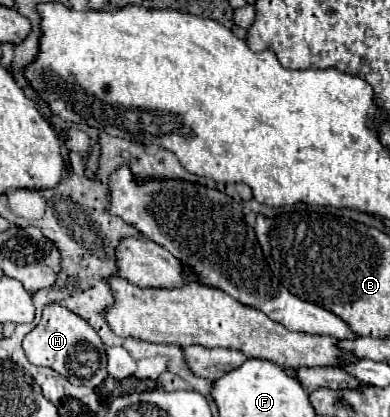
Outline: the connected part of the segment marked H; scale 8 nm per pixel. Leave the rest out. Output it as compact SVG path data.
M60 304L44 308L40 324L24 338L24 352L36 366L48 366L76 386L98 388L106 378L106 350L94 328Z

